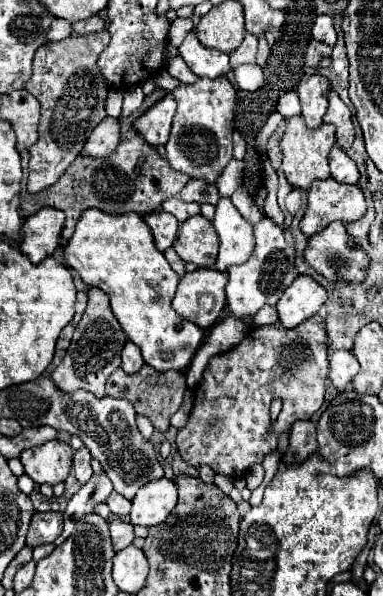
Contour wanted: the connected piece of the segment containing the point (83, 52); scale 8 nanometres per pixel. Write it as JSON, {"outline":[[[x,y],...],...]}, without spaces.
{"outline":[[[104,29],[38,47],[32,63],[32,77],[24,87],[42,105],[40,137],[30,147],[30,193],[38,193],[54,185],[58,177],[68,169],[68,165],[82,153],[82,147],[92,129],[106,117],[104,103],[110,87],[106,87],[106,81],[98,75],[96,59],[106,49],[108,41],[110,35]]]}

